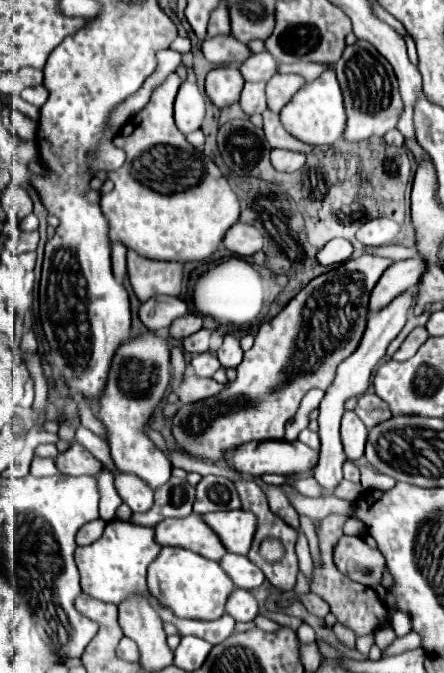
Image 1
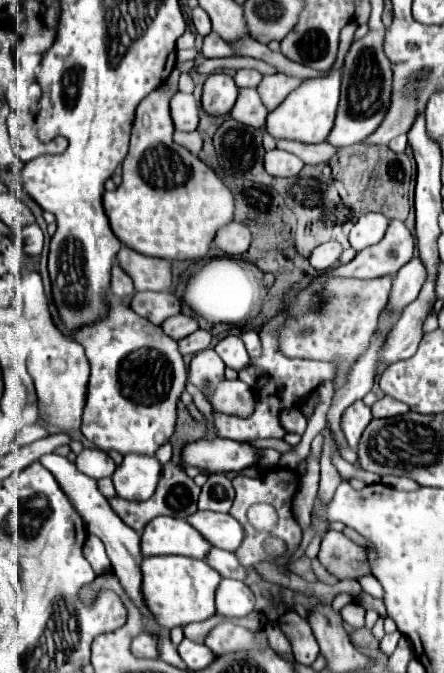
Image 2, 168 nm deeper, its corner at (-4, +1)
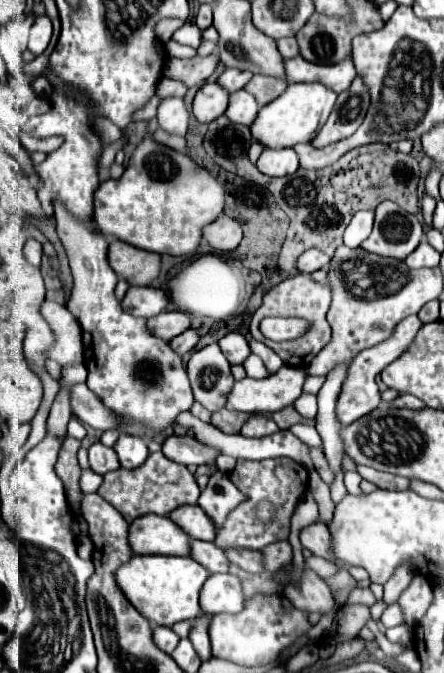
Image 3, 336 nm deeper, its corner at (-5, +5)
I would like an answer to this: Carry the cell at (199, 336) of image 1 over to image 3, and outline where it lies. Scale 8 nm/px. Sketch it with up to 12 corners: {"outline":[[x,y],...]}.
{"outline":[[195,328],[185,330],[169,344],[179,356],[191,352],[201,340]]}

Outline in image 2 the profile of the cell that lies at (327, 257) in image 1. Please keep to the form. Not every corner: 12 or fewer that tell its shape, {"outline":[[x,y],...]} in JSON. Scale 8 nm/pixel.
{"outline":[[338,242],[320,244],[308,262],[318,272],[338,264],[342,246]]}

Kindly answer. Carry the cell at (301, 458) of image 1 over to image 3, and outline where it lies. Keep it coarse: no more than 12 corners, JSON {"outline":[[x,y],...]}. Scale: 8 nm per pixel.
{"outline":[[169,436],[163,454],[177,464],[207,466],[221,452],[193,436]]}

